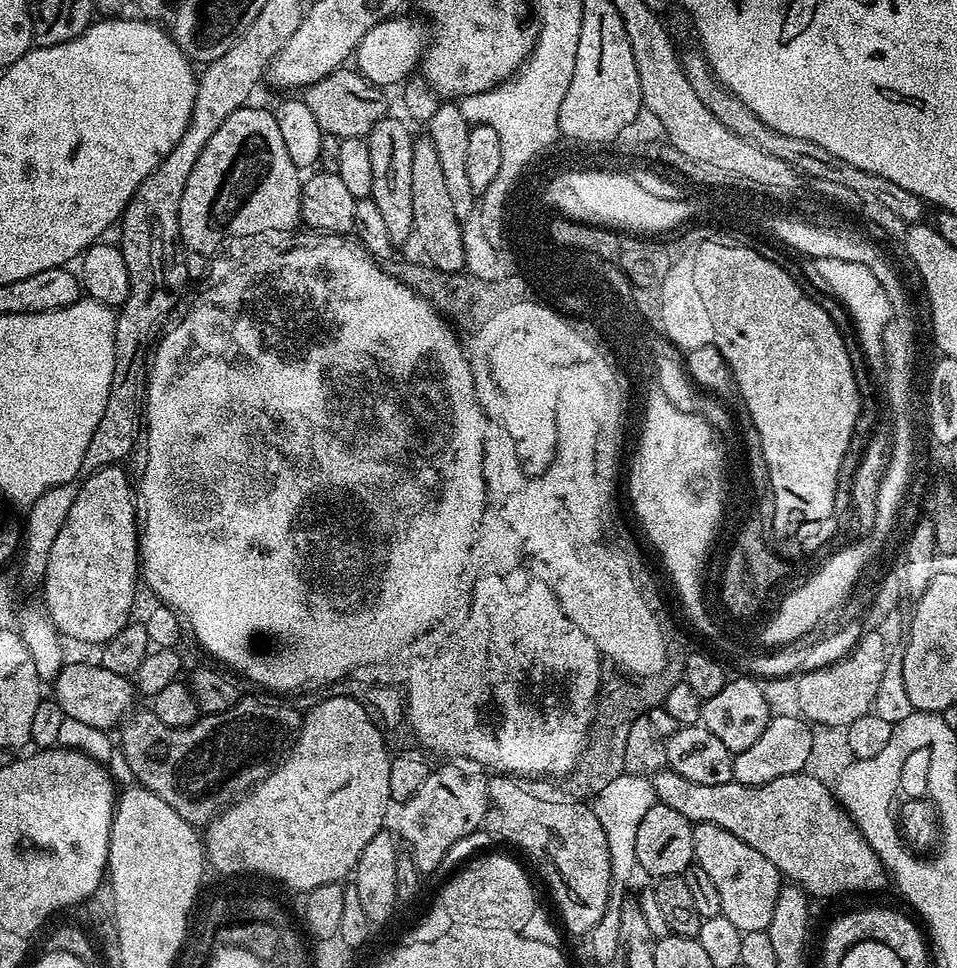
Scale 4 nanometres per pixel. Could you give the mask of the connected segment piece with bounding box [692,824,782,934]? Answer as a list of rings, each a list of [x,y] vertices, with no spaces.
[[[698,824],[693,827],[692,833],[695,863],[700,864],[714,881],[722,901],[720,915],[730,918],[741,934],[768,929],[770,918],[774,918],[778,890],[782,887],[782,877],[774,862],[770,862],[770,858],[762,858],[754,846],[746,846],[742,838],[734,838],[734,834],[730,834],[730,830],[722,830],[722,826]]]

